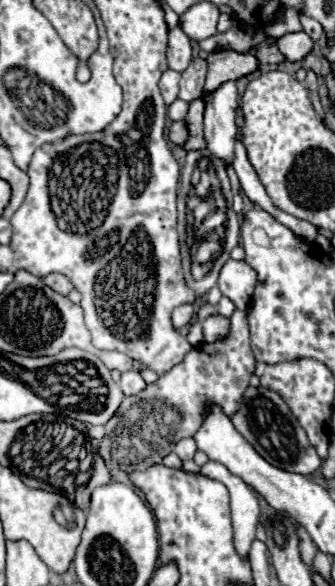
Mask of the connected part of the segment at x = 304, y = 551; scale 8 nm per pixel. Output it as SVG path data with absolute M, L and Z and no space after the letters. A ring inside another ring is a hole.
M302 526L298 528L298 538L300 538L300 554L302 554L302 562L310 566L318 548L316 548L316 544L312 542L312 538L308 536L308 532L306 532Z

